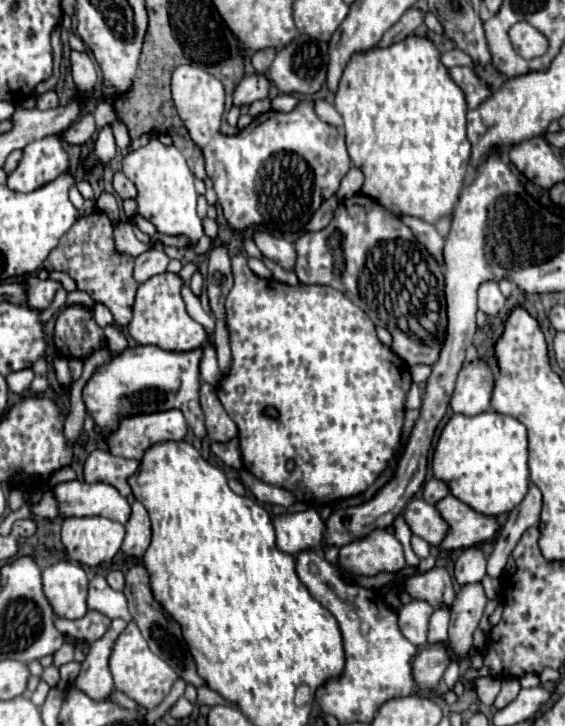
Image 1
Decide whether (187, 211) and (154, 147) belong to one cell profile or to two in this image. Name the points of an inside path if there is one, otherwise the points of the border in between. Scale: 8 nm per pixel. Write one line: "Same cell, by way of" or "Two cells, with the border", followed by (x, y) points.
Same cell, by way of (190, 206)

